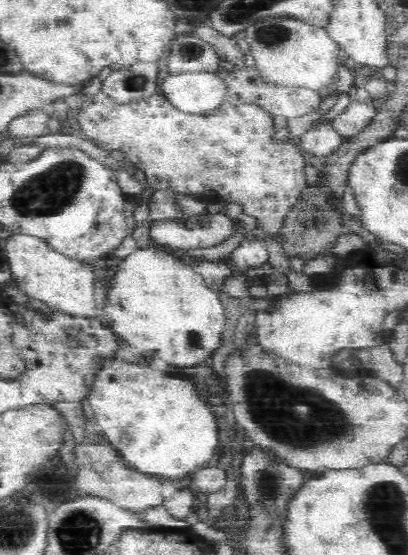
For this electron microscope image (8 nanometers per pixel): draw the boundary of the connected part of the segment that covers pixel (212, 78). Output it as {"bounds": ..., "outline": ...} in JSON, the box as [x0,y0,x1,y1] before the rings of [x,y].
{"bounds":[162,71,225,114],"outline":[[[188,71],[170,74],[162,82],[164,96],[188,114],[204,114],[225,100],[222,73]]]}

